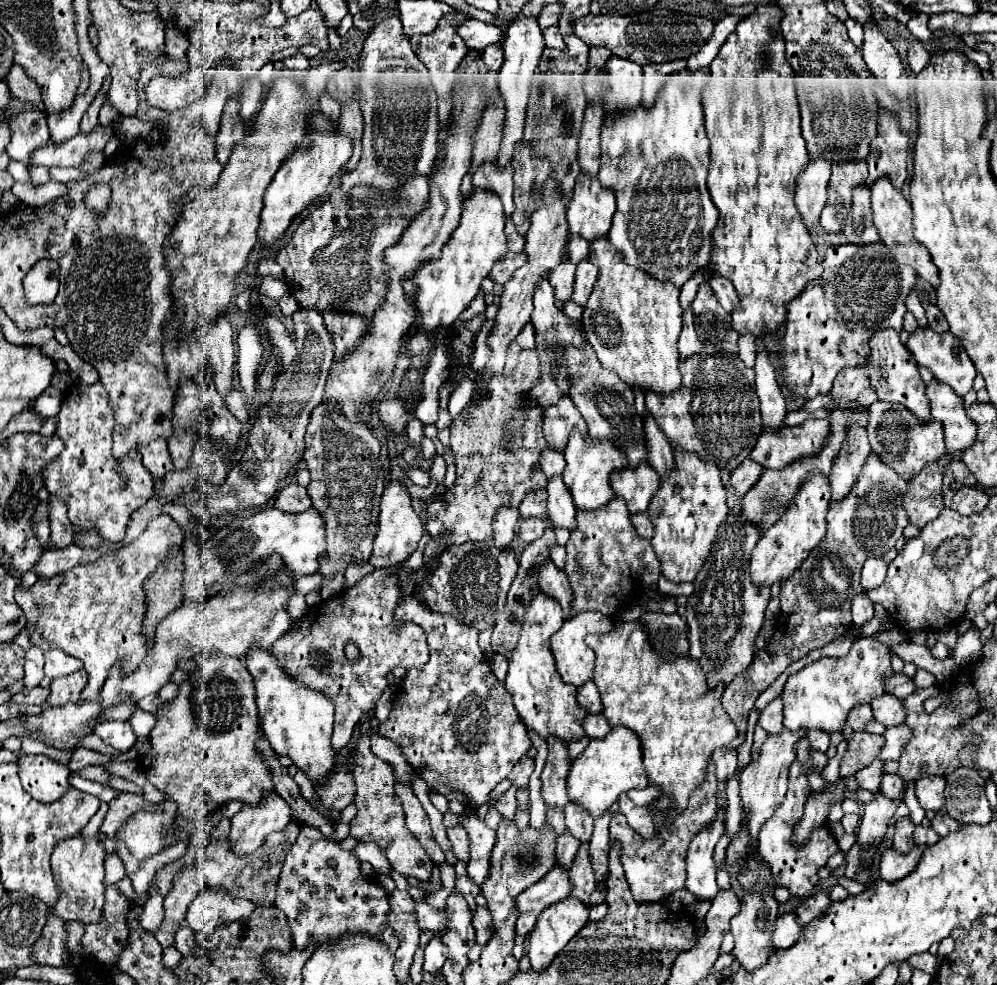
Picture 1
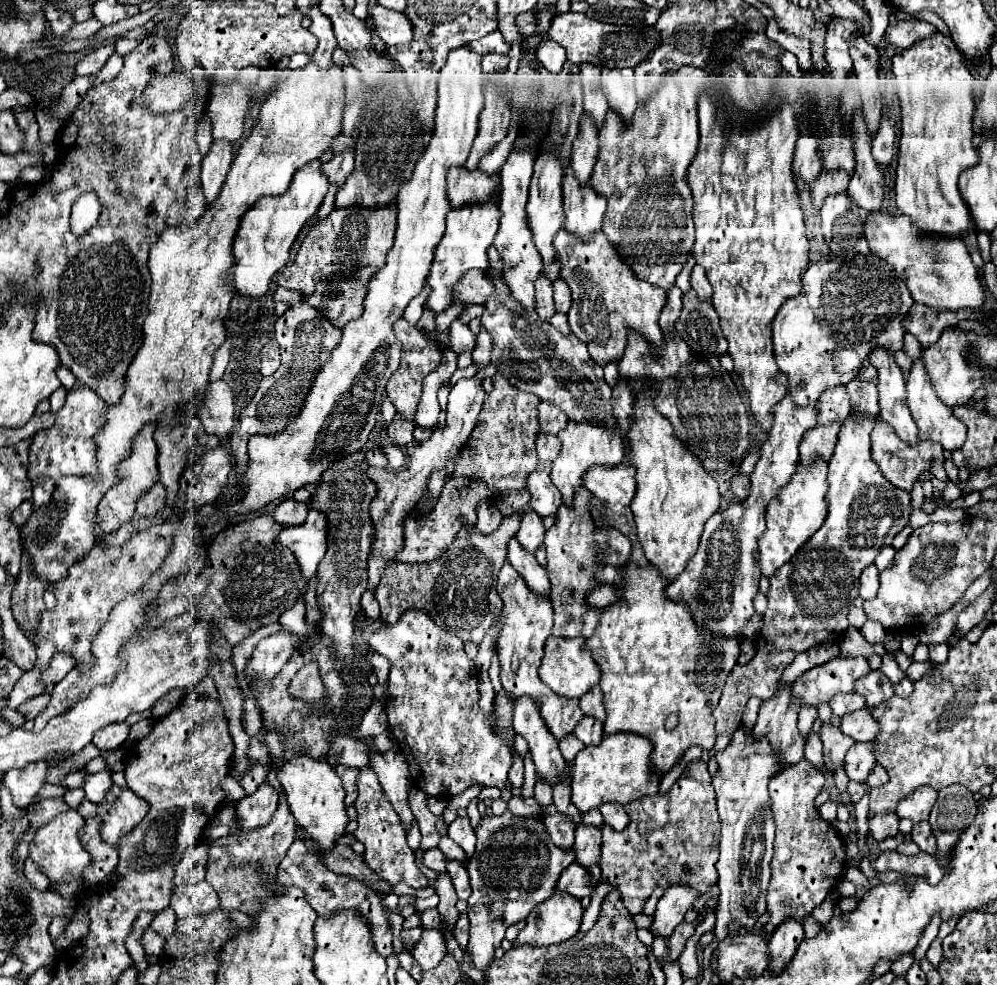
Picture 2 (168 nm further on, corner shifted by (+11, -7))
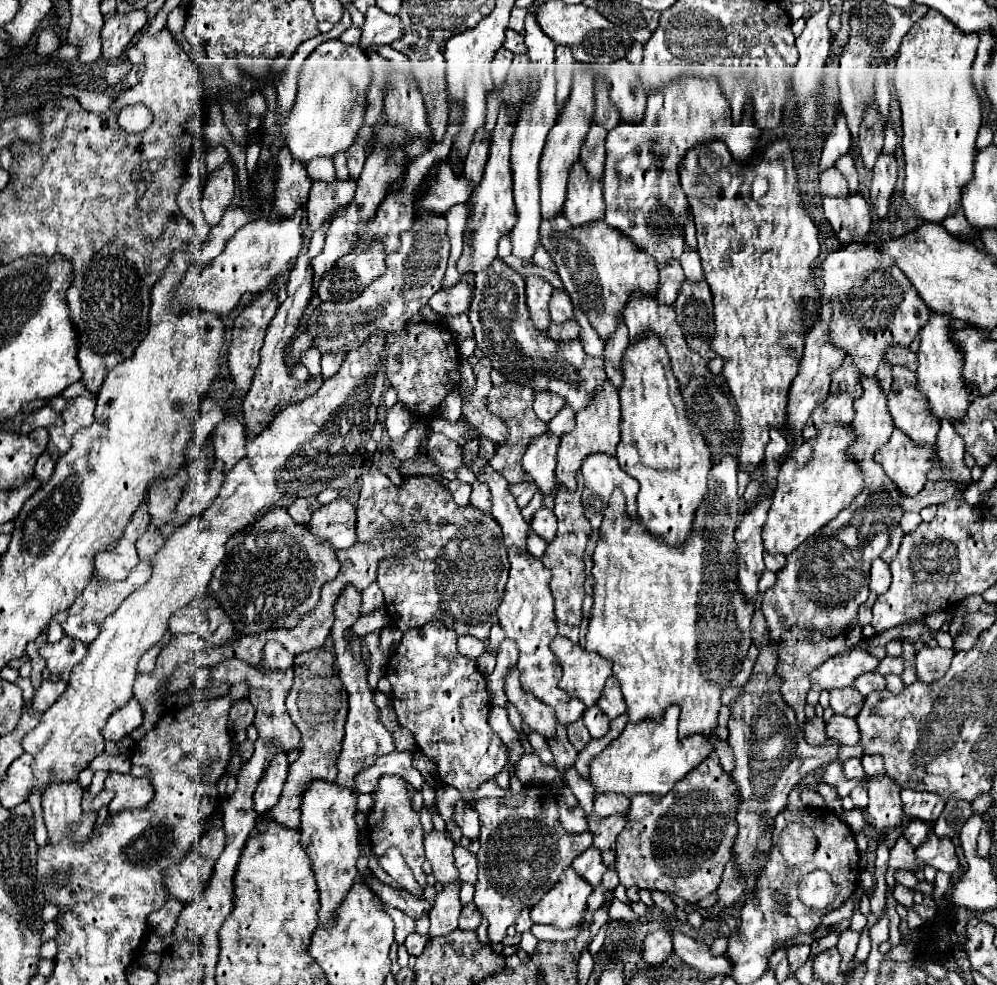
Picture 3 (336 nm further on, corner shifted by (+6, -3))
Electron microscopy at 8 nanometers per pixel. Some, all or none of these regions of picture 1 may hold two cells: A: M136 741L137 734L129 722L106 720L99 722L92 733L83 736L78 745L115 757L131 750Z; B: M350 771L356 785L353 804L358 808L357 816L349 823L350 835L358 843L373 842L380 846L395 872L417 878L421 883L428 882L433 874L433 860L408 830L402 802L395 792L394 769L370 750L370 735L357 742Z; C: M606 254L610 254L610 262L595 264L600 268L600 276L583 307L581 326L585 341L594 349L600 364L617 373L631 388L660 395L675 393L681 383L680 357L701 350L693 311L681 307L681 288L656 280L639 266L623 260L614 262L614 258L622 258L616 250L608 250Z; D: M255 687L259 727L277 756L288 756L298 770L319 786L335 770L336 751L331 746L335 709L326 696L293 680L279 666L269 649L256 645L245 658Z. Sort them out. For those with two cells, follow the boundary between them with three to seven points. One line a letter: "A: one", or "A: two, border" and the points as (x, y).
A: two, border (92, 732), (106, 744), (112, 745), (121, 752)
B: one
C: two, border (684, 311), (681, 316), (681, 329), (676, 343), (677, 352), (680, 356)
D: one

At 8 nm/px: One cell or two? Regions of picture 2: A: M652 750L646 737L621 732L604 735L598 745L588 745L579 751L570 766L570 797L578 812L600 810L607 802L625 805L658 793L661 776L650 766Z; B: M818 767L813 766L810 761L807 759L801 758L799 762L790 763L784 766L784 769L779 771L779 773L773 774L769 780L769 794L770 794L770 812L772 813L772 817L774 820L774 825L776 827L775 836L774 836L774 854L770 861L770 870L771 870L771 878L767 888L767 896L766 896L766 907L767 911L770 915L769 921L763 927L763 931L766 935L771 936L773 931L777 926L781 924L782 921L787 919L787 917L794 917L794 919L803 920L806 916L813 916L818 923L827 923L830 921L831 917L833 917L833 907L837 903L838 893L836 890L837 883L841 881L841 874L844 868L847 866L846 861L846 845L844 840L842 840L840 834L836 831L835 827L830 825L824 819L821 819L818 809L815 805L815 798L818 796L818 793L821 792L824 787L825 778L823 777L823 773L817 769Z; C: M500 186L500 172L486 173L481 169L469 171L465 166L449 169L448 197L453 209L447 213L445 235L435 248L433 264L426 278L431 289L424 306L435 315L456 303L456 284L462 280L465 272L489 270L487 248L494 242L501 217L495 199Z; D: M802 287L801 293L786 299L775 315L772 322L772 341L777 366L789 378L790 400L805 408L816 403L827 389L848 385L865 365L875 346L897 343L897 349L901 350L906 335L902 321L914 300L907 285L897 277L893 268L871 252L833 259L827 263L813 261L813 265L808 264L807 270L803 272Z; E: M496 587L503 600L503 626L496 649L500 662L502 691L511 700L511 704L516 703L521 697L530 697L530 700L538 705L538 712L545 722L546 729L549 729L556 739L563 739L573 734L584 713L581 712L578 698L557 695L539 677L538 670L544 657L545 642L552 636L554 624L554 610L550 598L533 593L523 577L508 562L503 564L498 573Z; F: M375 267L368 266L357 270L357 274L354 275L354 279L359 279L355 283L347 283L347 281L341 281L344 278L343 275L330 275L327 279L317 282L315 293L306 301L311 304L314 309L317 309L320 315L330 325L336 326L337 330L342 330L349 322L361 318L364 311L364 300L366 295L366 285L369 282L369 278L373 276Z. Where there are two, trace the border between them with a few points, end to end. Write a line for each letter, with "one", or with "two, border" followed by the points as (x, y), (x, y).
A: one
B: two, border (835, 887), (823, 901), (810, 914)
C: two, border (494, 198), (491, 197), (483, 202), (462, 204), (453, 209)
D: one
E: one
F: one

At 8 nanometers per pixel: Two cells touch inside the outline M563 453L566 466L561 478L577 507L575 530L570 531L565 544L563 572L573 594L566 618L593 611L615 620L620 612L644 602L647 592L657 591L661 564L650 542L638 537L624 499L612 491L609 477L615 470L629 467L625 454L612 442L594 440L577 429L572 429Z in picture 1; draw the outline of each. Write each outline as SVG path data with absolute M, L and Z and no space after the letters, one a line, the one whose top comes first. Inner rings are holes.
M572 429L563 453L566 466L562 471L561 478L563 478L577 509L596 510L607 505L607 502L615 497L609 477L615 473L615 470L629 467L625 454L612 445L612 442L594 440L589 435L584 436L577 429Z
M620 496L612 498L601 509L577 509L575 517L575 530L570 531L565 544L563 572L573 594L572 607L566 618L593 611L615 620L620 612L644 602L647 592L657 591L661 564L650 542L638 537L626 502Z

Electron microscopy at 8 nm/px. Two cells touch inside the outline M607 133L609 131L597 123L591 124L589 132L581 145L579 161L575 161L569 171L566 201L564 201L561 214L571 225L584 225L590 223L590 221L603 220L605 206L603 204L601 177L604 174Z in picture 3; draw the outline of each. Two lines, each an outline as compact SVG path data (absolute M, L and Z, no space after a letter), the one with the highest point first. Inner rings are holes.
M593 123L581 145L579 161L582 161L587 173L589 173L589 177L595 180L601 180L604 174L607 133L609 133L607 129Z
M575 161L569 171L566 201L561 214L575 226L603 220L605 206L601 180L590 178L582 161Z

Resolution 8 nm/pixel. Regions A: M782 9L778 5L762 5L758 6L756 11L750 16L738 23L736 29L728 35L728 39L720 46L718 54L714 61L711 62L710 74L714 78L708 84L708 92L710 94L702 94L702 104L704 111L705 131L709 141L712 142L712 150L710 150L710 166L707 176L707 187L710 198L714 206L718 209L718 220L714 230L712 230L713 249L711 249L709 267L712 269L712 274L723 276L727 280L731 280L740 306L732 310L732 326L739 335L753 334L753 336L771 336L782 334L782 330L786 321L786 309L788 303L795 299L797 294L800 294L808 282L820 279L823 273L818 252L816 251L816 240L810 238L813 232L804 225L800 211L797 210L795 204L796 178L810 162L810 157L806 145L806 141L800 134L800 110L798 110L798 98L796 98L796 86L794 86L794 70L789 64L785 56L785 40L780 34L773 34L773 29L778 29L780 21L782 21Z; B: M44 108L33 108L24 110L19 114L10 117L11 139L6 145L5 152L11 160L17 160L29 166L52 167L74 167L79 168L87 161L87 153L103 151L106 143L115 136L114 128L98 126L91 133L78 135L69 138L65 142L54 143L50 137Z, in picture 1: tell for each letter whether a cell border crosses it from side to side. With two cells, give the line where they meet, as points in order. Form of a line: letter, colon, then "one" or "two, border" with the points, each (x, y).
A: one
B: two, border (51, 139), (30, 155), (30, 165)

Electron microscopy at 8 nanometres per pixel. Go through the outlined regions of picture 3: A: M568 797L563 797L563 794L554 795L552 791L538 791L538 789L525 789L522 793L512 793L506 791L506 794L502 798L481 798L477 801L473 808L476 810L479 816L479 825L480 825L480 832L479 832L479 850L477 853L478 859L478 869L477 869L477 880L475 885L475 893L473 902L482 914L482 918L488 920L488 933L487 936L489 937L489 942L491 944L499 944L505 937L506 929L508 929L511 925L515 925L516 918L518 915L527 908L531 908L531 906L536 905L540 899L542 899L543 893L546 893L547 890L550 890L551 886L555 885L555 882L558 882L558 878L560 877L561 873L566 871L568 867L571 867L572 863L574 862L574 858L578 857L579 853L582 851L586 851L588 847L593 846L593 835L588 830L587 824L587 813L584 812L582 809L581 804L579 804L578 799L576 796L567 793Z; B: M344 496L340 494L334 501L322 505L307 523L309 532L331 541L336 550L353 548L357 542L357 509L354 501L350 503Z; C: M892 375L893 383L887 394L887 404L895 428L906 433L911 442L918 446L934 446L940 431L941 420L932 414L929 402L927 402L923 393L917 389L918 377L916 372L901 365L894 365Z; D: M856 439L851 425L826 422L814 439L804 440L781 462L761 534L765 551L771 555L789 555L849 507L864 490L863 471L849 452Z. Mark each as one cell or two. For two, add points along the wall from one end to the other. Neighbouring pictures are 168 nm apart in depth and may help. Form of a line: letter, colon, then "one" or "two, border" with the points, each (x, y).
A: two, border (559, 795), (557, 811), (561, 826), (571, 833), (587, 830)
B: one
C: one
D: one

